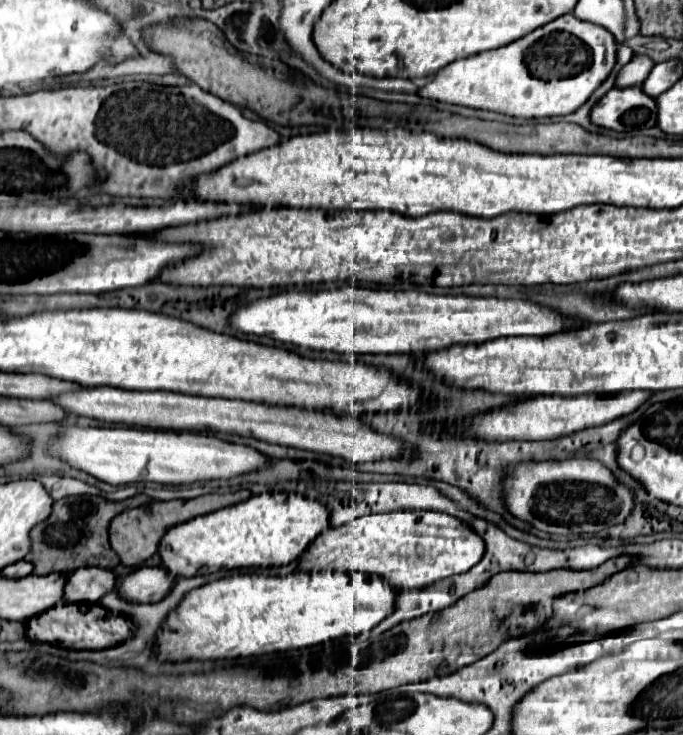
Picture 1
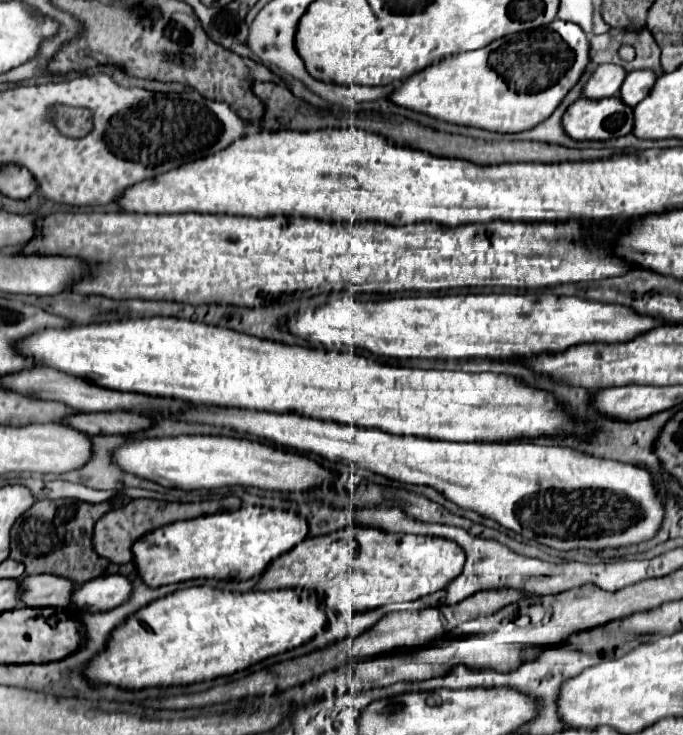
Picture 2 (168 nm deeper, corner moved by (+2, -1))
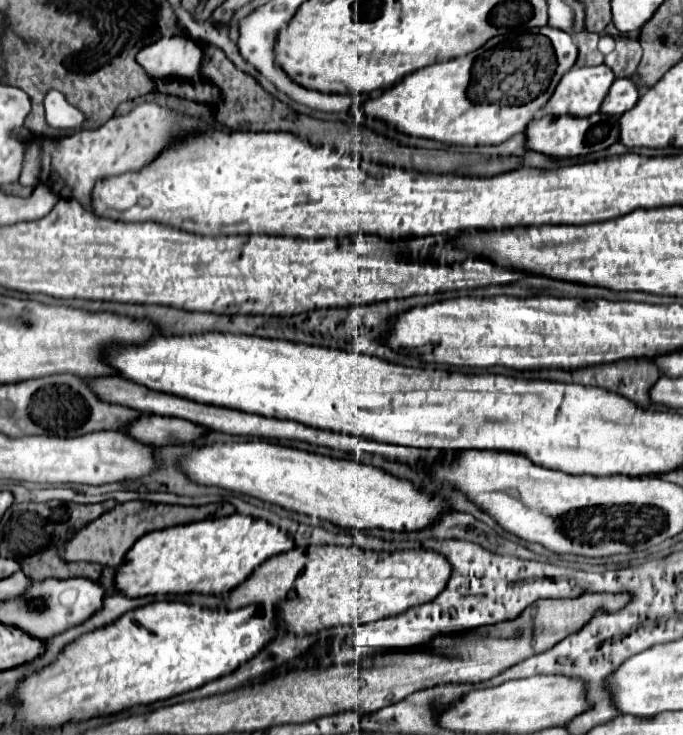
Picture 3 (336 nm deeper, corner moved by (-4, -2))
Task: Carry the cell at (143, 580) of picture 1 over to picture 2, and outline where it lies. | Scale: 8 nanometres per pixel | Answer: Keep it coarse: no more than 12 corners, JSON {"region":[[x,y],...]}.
{"region":[[101,576],[75,588],[79,610],[113,610],[129,600],[131,582]]}

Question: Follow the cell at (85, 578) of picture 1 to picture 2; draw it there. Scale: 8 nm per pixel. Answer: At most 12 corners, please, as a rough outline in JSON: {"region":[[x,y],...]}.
{"region":[[23,576],[23,602],[33,608],[67,608],[71,580]]}

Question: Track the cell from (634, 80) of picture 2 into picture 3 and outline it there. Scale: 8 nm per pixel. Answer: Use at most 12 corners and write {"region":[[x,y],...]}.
{"region":[[617,79],[599,107],[603,115],[623,115],[637,101],[631,79]]}

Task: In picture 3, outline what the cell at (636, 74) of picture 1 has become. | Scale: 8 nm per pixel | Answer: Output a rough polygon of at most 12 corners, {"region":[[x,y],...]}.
{"region":[[605,65],[573,67],[541,115],[589,117],[613,81]]}

